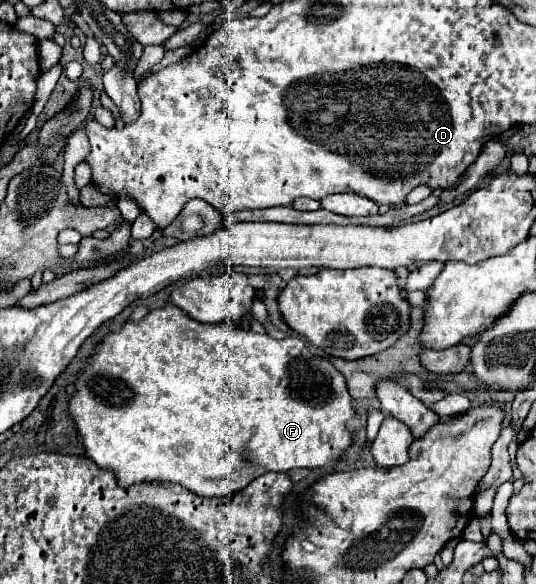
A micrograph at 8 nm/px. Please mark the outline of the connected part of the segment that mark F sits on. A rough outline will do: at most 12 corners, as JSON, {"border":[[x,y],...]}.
{"border":[[179,307],[69,401],[119,487],[225,497],[353,435],[327,357]]}

